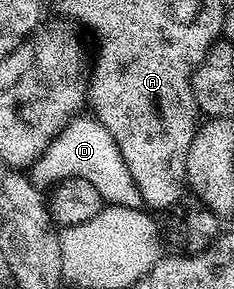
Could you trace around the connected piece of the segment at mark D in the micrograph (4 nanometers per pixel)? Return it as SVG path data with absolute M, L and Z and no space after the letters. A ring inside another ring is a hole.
M94 118L88 120L73 119L60 133L52 139L51 144L42 155L31 165L30 176L37 185L59 185L68 180L85 180L102 194L109 205L117 208L140 208L144 199L136 189L134 178L108 131Z

